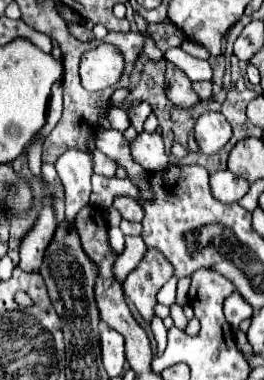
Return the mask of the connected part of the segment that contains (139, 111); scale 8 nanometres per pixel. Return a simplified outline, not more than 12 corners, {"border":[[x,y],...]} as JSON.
{"border":[[146,101],[128,111],[130,123],[138,133],[152,109]]}

